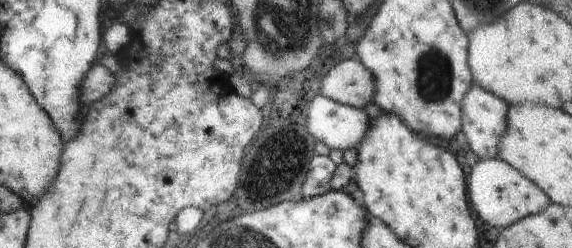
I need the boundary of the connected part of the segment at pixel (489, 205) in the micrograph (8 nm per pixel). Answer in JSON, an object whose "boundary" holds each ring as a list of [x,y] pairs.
{"boundary":[[[479,159],[472,165],[468,177],[466,185],[471,209],[475,210],[476,215],[479,215],[485,223],[495,225],[498,229],[541,213],[551,203],[542,189],[503,159]]]}

